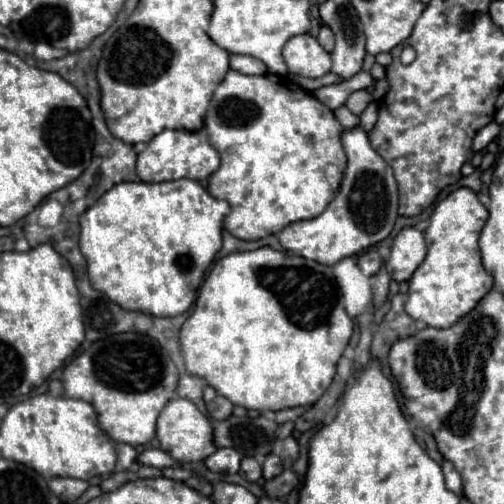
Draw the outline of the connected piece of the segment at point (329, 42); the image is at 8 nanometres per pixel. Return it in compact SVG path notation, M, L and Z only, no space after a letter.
M326 25L320 29L318 43L320 43L328 53L332 53L332 49L334 49L334 35L332 35L332 31L330 31Z

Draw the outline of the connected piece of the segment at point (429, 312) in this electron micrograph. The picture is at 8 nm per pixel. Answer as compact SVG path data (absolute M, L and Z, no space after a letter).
M468 187L452 191L446 199L442 199L436 205L436 209L430 215L430 225L424 231L424 239L428 245L426 259L408 281L410 289L406 313L412 319L424 321L430 327L448 329L458 319L468 315L478 305L478 301L492 291L494 277L486 273L482 257L478 253L478 237L482 225L486 223L486 217L486 207Z

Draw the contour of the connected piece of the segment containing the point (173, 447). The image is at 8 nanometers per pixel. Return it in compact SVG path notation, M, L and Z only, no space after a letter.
M182 397L170 399L168 405L162 409L162 413L158 417L156 437L160 441L160 449L166 449L166 453L170 453L174 459L178 459L182 463L204 461L218 449L214 445L214 429L212 429L210 419L192 401L182 399Z

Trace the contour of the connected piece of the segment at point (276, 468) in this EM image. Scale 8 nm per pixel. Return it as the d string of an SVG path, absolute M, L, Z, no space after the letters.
M268 455L266 457L266 461L264 461L264 465L262 465L262 471L264 471L264 479L272 479L272 477L276 477L276 475L280 475L282 473L282 469L284 469L284 465L282 465L282 461L280 461L280 457L278 455Z

